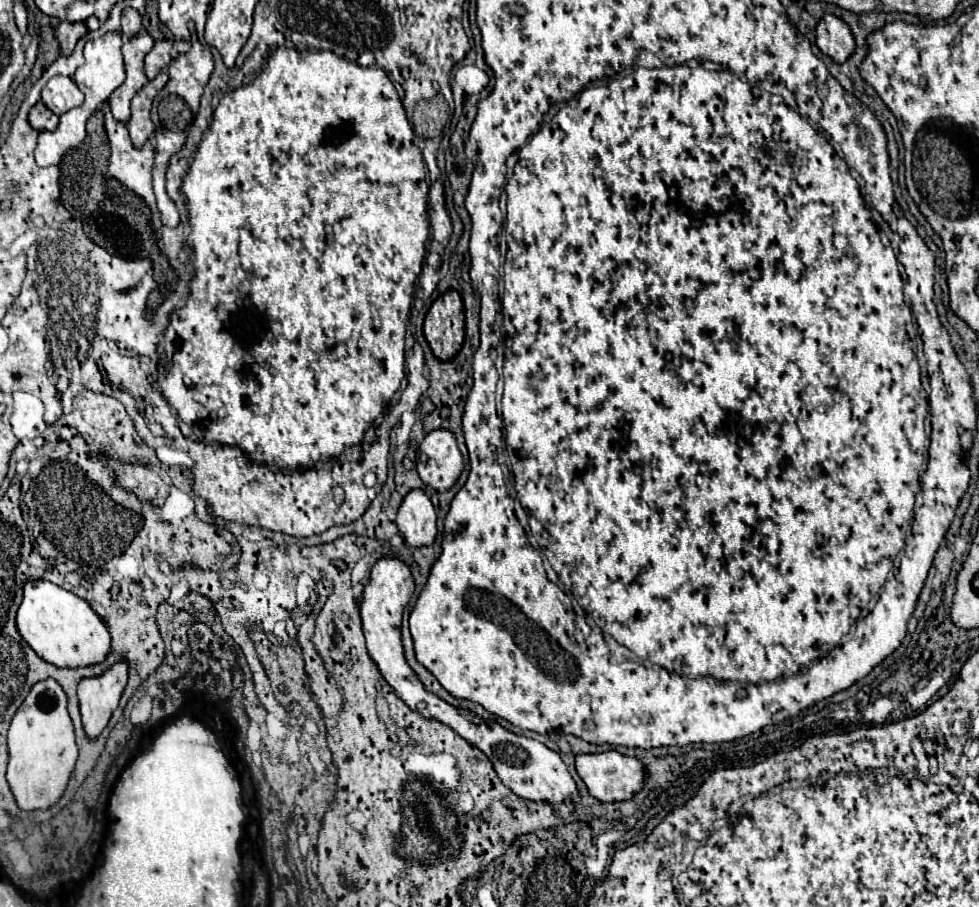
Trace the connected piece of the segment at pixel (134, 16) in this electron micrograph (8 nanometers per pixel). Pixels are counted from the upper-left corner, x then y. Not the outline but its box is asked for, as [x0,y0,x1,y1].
[121,8,143,38]

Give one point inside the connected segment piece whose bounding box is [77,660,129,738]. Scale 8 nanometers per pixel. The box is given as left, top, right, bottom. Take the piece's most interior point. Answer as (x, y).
(98, 696)

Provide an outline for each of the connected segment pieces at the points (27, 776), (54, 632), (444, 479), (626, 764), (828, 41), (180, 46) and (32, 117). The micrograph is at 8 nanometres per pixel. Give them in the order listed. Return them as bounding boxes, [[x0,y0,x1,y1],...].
[[7,678,77,808],[17,580,111,668],[419,430,463,492],[575,750,647,802],[817,14,855,64],[145,40,191,78],[29,102,59,132]]

